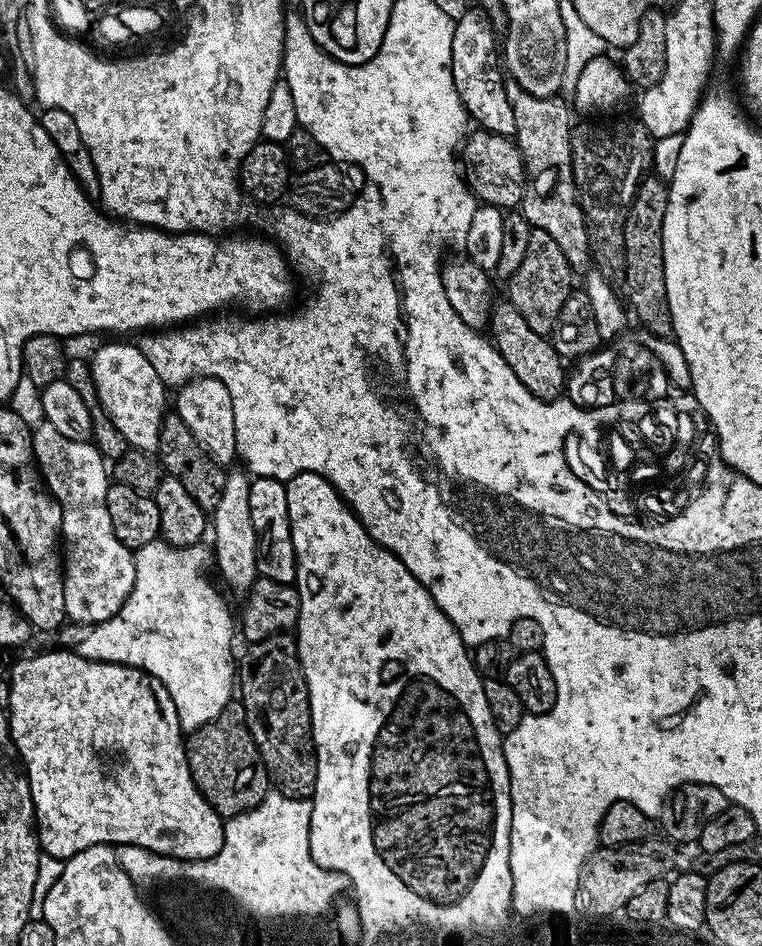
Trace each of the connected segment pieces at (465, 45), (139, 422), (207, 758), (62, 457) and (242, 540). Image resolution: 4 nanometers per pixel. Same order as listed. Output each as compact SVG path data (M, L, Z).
M473 6L469 12L464 12L461 16L458 16L456 20L456 25L454 26L454 46L452 47L452 73L454 74L454 86L458 90L458 98L462 98L462 102L464 103L465 110L468 111L469 117L473 121L476 120L481 129L485 132L493 132L494 134L498 134L499 136L507 136L509 138L515 137L516 134L516 127L514 126L514 110L510 106L510 98L506 94L506 72L505 69L502 67L502 48L501 45L498 43L498 36L496 40L496 32L494 29L493 21L488 19L488 13L481 10L479 7Z
M135 343L104 344L90 357L90 367L98 402L102 410L106 410L110 422L114 422L118 434L122 434L124 443L137 452L155 453L160 441L160 427L166 415L166 385L158 378L154 366L150 366L146 354L142 354Z
M229 702L222 714L218 714L218 718L206 722L194 732L187 733L184 753L197 790L221 818L249 812L268 797L268 768L263 760L258 758L256 743L248 729L244 708L239 702Z
M46 422L32 428L32 452L48 491L62 510L64 615L76 626L106 622L122 610L134 586L136 569L133 549L118 542L114 526L110 526L110 510L106 510L110 472L104 469L106 461L95 444L66 438Z
M229 471L224 478L222 498L218 498L218 506L210 512L210 540L216 543L214 548L214 568L224 575L224 580L240 594L247 593L256 583L256 531L254 518L250 518L250 476L247 471Z

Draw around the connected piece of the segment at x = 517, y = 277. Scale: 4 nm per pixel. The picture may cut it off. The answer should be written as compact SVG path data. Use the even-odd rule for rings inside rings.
M533 228L522 264L506 281L507 303L516 307L522 318L526 318L530 330L541 334L551 333L557 327L562 306L574 291L572 276L574 270L566 262L566 254L562 254L558 242L554 242L554 238L546 234L546 230Z

